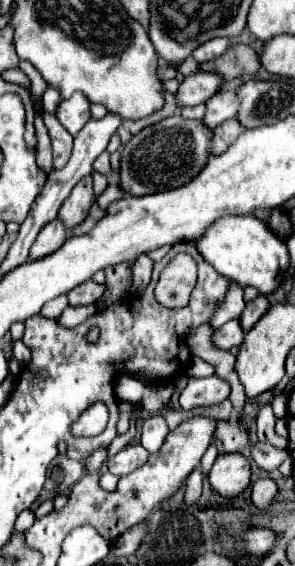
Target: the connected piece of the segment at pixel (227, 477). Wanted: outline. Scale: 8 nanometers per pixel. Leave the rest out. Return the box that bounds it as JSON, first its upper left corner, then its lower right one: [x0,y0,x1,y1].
[209,454,249,498]

